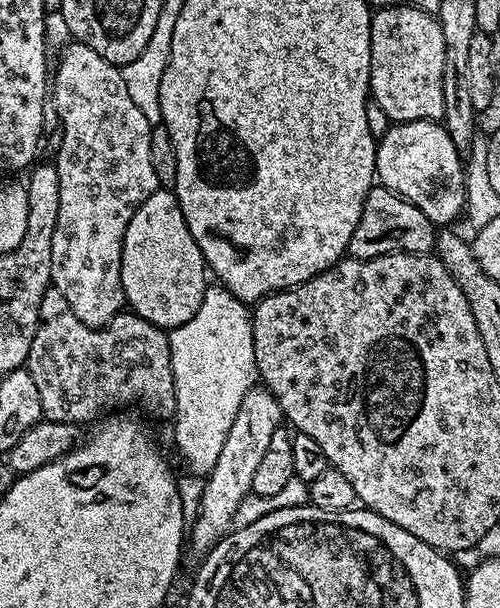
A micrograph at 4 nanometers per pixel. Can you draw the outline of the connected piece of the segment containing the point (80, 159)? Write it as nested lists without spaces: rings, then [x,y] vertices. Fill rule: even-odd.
[[[71,40],[69,44],[70,46],[59,55],[58,66],[55,69],[53,66],[52,69],[52,109],[53,112],[54,109],[58,112],[58,117],[62,120],[62,142],[58,145],[58,158],[56,158],[60,181],[60,215],[56,215],[56,235],[52,235],[52,275],[50,280],[53,288],[58,289],[60,295],[64,295],[66,305],[74,312],[76,319],[80,319],[85,325],[91,327],[105,327],[110,324],[111,319],[117,313],[123,312],[124,309],[122,280],[120,279],[124,231],[128,227],[132,215],[140,207],[140,203],[144,203],[153,193],[157,193],[160,186],[156,179],[156,171],[152,171],[152,154],[148,152],[152,127],[148,123],[148,119],[144,119],[144,114],[136,108],[136,103],[132,103],[132,99],[128,96],[128,90],[124,88],[121,68],[108,63],[108,59],[96,55],[96,51],[92,51],[92,47],[81,45],[76,40]]]

